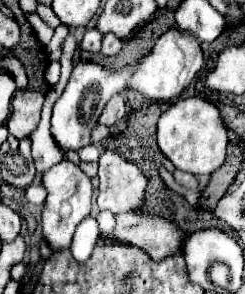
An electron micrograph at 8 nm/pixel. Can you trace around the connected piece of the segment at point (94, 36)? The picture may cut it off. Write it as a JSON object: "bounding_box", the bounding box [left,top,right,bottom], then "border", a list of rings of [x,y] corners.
{"bounding_box":[80,28,102,52],"border":[[[94,28],[86,30],[82,42],[80,42],[80,48],[86,50],[86,52],[98,52],[100,50],[100,40],[102,40],[102,34]]]}

